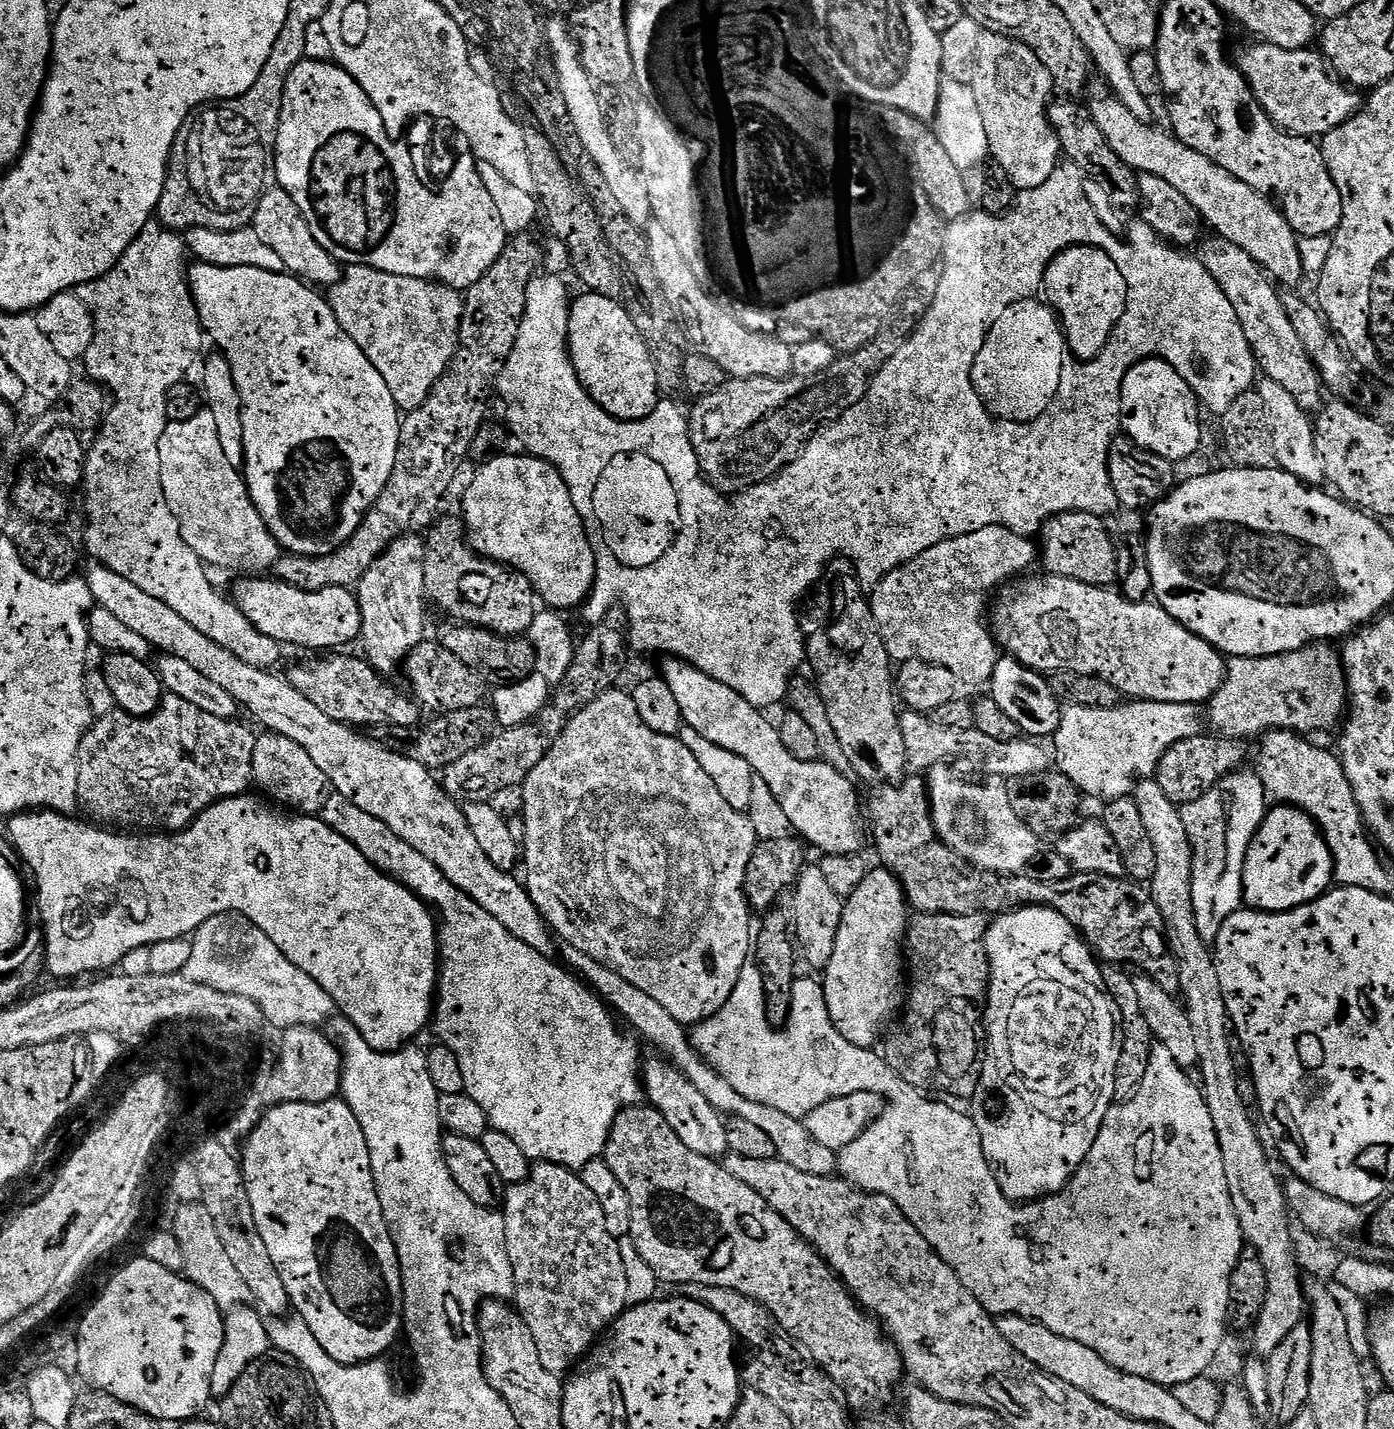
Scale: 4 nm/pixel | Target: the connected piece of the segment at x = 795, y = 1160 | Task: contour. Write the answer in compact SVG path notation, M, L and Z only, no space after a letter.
M561 943L559 947L561 956L559 959L583 983L587 984L621 1021L624 1019L637 1032L637 1034L635 1033L637 1037L645 1036L664 1055L663 1059L667 1063L677 1068L686 1079L694 1084L695 1089L710 1102L710 1106L716 1108L720 1114L746 1118L746 1122L752 1123L753 1126L759 1126L764 1133L770 1134L770 1142L774 1142L776 1155L782 1162L815 1176L831 1176L837 1171L837 1153L832 1152L827 1146L820 1145L814 1138L810 1138L810 1130L806 1130L803 1119L790 1117L789 1114L784 1114L771 1106L747 1100L738 1094L715 1069L704 1063L700 1053L693 1048L685 1025L670 1018L670 1013L662 1010L662 1006L658 1006L658 1002L654 1002L654 998L650 998L650 994L642 994L642 990L638 990L638 986L630 986L630 982L626 982L626 978L622 978L614 970L594 962L594 958L582 954L574 946Z

